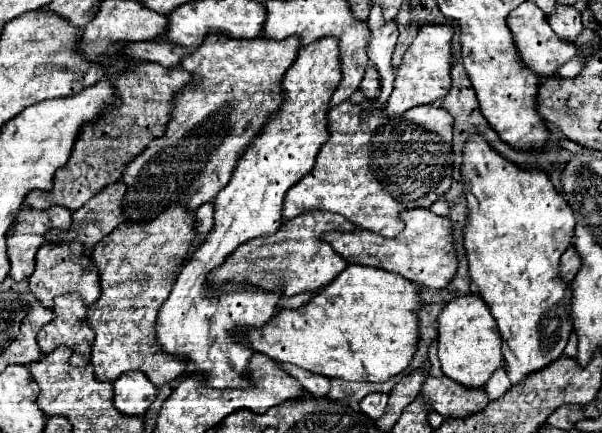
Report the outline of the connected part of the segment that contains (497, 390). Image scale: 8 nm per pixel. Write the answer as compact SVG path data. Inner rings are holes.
M501 367L501 369L489 379L489 383L487 383L487 387L485 387L485 393L487 393L489 401L495 401L495 399L503 397L509 387L511 387L511 381L509 381L509 377L505 375L505 369Z

